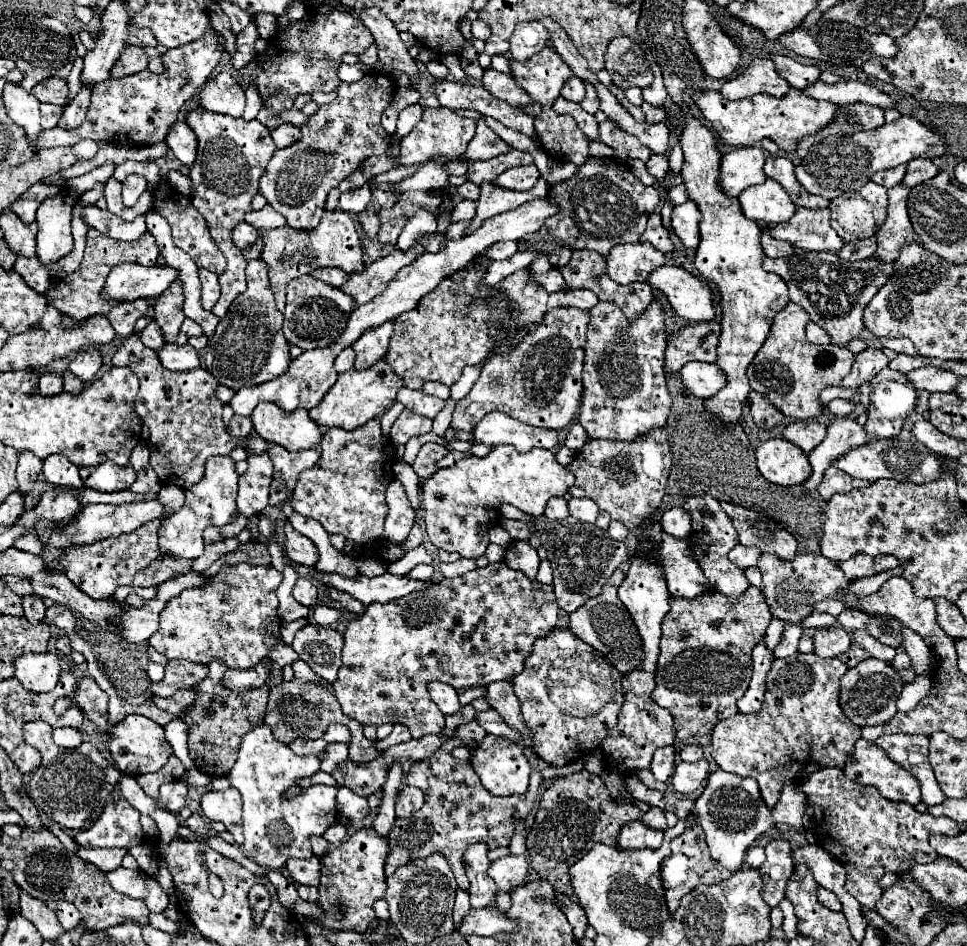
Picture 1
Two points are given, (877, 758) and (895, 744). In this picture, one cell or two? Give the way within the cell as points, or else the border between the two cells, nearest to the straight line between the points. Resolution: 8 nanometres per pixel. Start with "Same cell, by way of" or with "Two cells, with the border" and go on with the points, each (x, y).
Two cells, with the border (875, 743), (882, 747), (895, 763), (907, 769), (917, 779), (920, 785), (922, 801)

